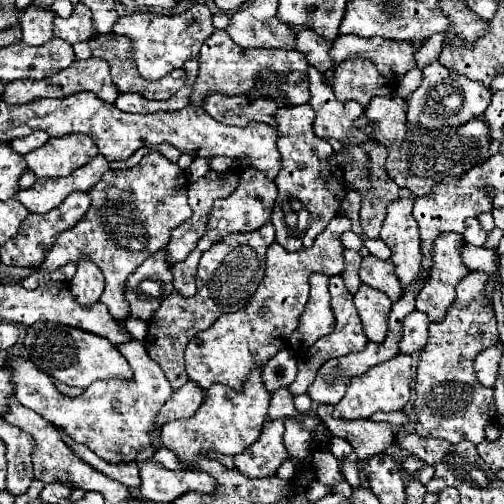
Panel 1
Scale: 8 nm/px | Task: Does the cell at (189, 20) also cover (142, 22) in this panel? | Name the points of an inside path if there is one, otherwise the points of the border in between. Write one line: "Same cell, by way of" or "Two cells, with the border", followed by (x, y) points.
Same cell, by way of (145, 34)

